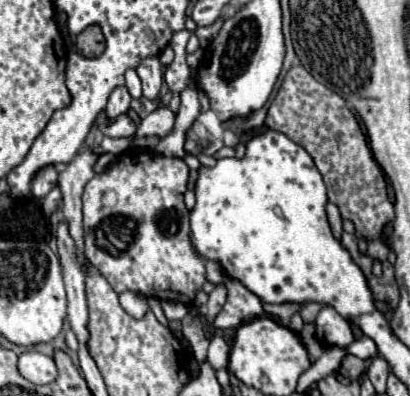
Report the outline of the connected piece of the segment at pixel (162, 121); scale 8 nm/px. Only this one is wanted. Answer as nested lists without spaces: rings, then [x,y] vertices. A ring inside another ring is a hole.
[[[157,108],[154,112],[146,116],[139,125],[135,137],[158,136],[164,137],[168,135],[174,127],[174,119],[170,118],[169,108]]]

